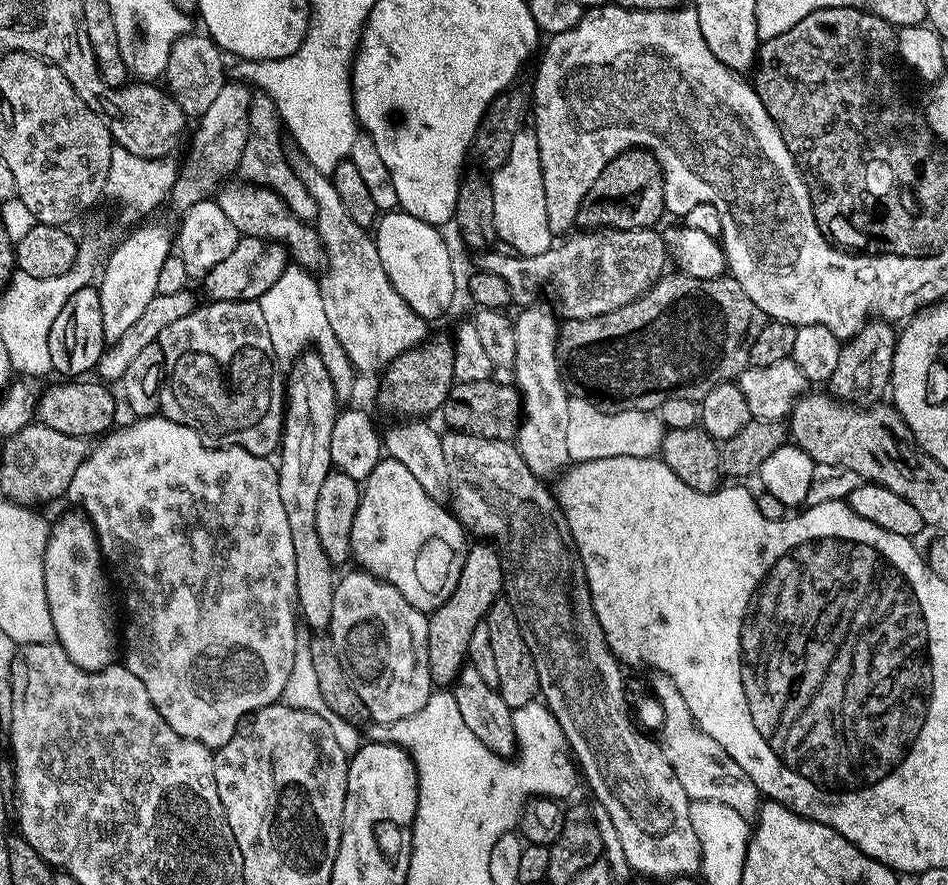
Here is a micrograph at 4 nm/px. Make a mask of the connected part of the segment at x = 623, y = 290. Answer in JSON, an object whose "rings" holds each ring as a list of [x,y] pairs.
{"rings":[[[655,227],[651,228],[598,228],[595,230],[577,231],[577,236],[569,235],[565,244],[557,243],[547,248],[542,254],[521,256],[508,250],[485,250],[479,253],[479,271],[494,274],[502,278],[506,286],[512,291],[512,304],[518,306],[532,306],[537,303],[540,291],[547,284],[552,284],[556,291],[556,300],[560,303],[559,315],[564,320],[581,320],[594,318],[602,314],[610,314],[638,297],[644,295],[661,276],[665,275],[664,263],[669,263],[668,247],[664,245],[664,237]]]}

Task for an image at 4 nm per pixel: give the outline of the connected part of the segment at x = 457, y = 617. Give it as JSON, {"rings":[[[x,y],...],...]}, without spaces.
{"rings":[[[476,542],[464,553],[462,574],[454,594],[442,602],[428,616],[428,665],[433,685],[451,686],[455,684],[458,674],[464,668],[468,655],[468,643],[474,634],[474,626],[485,621],[490,606],[504,590],[504,571],[502,561],[495,547],[488,542]]]}

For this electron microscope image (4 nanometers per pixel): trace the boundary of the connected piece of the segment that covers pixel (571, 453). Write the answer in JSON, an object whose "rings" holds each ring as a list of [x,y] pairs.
{"rings":[[[572,398],[568,401],[566,418],[566,450],[569,461],[581,464],[598,458],[646,458],[656,456],[664,441],[665,427],[655,411],[626,410],[603,412],[590,400]]]}

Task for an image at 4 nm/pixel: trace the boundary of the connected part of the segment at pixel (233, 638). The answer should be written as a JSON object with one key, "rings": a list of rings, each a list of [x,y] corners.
{"rings":[[[162,414],[136,418],[131,422],[133,424],[128,424],[125,428],[117,427],[109,431],[97,443],[101,444],[89,451],[87,458],[75,471],[66,496],[68,500],[81,504],[76,506],[82,509],[83,515],[92,523],[105,565],[110,569],[114,580],[116,575],[117,582],[124,587],[124,604],[128,607],[129,616],[128,625],[125,628],[123,625],[122,628],[122,644],[123,647],[124,644],[128,647],[122,652],[124,667],[130,670],[130,674],[134,674],[134,678],[138,678],[138,682],[142,682],[142,686],[146,686],[150,702],[158,710],[158,714],[162,714],[170,730],[174,730],[182,738],[190,738],[215,750],[230,742],[236,729],[253,712],[267,704],[275,704],[283,697],[286,678],[290,678],[290,670],[294,666],[298,627],[296,567],[294,541],[290,539],[290,522],[286,518],[286,509],[282,507],[282,494],[278,494],[280,473],[269,457],[255,456],[241,448],[209,448],[194,430],[190,430],[190,426],[167,420]]]}

